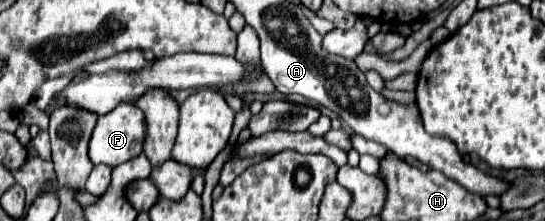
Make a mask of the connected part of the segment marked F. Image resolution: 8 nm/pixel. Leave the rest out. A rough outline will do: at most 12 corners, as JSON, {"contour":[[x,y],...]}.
{"contour":[[137,105],[97,119],[93,165],[117,167],[143,151],[145,119]]}

